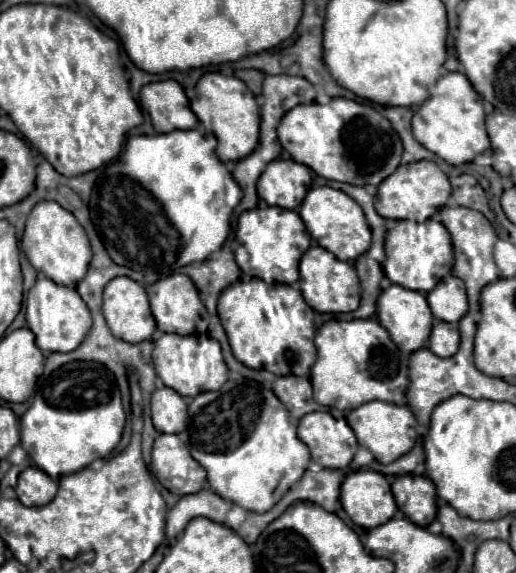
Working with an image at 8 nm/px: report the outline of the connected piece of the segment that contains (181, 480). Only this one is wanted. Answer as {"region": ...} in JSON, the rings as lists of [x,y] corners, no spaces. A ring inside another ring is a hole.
{"region":[[[161,434],[151,452],[151,472],[173,494],[195,494],[205,484],[205,468],[193,460],[179,436]]]}

